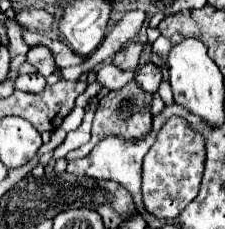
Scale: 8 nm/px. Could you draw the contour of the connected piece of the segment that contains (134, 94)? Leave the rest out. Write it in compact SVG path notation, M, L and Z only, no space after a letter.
M127 83L123 89L119 91L109 91L101 101L99 107L95 111L95 119L93 119L93 129L91 129L91 139L81 145L75 151L67 153L67 161L79 159L89 155L89 151L105 137L105 135L121 135L127 139L139 139L141 135L145 135L145 131L149 131L151 127L151 111L149 111L149 103L151 103L151 95L141 91L141 87L137 87L137 83Z

